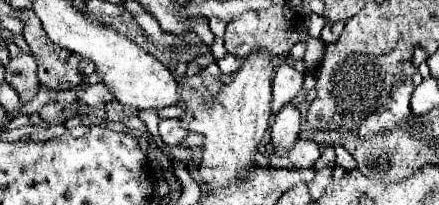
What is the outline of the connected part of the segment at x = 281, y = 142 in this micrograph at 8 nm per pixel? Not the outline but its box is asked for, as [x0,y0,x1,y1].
[271,103,301,155]

